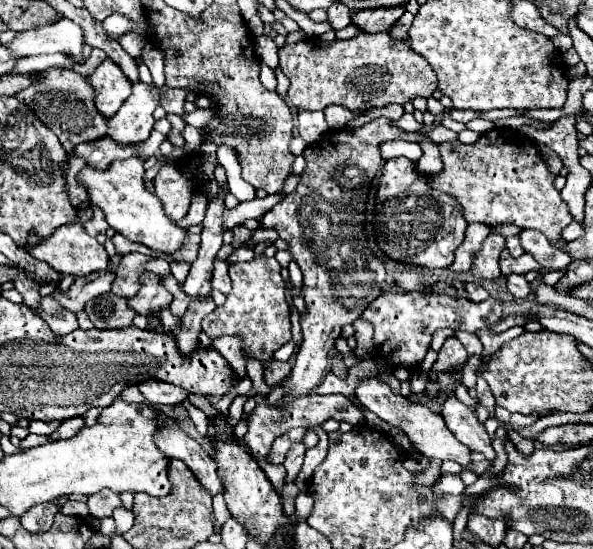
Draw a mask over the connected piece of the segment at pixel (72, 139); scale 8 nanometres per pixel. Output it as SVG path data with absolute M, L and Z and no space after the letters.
M47 69L45 79L41 83L35 83L35 85L23 89L21 93L17 93L17 97L23 103L27 103L29 107L33 107L33 111L37 111L37 117L49 129L55 131L55 135L59 137L59 141L61 141L61 145L65 147L67 153L77 143L103 139L107 135L107 121L109 119L105 115L101 115L97 105L95 105L95 89L91 87L87 77L81 77L81 75L73 73L73 71Z

